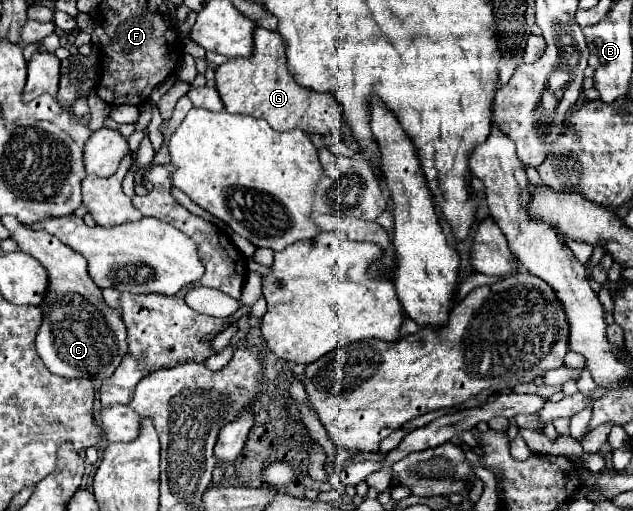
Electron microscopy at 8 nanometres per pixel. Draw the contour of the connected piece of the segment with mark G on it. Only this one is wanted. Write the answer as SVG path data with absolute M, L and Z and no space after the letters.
M257 28L255 54L251 58L231 58L229 62L221 64L215 80L227 112L263 118L277 132L299 128L307 134L337 134L343 124L341 110L333 94L307 90L293 80L285 62L285 44L277 32Z

